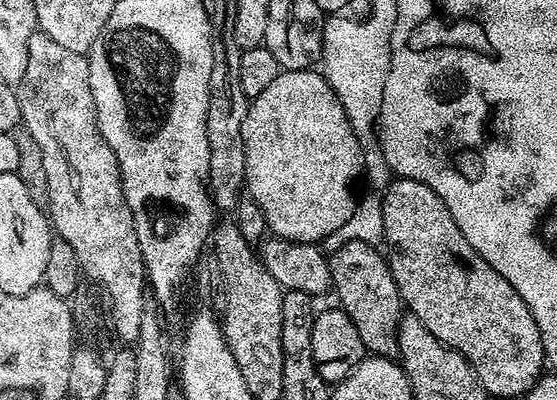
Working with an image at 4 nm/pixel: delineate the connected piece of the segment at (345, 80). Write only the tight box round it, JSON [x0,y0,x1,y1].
[320,17,391,245]

